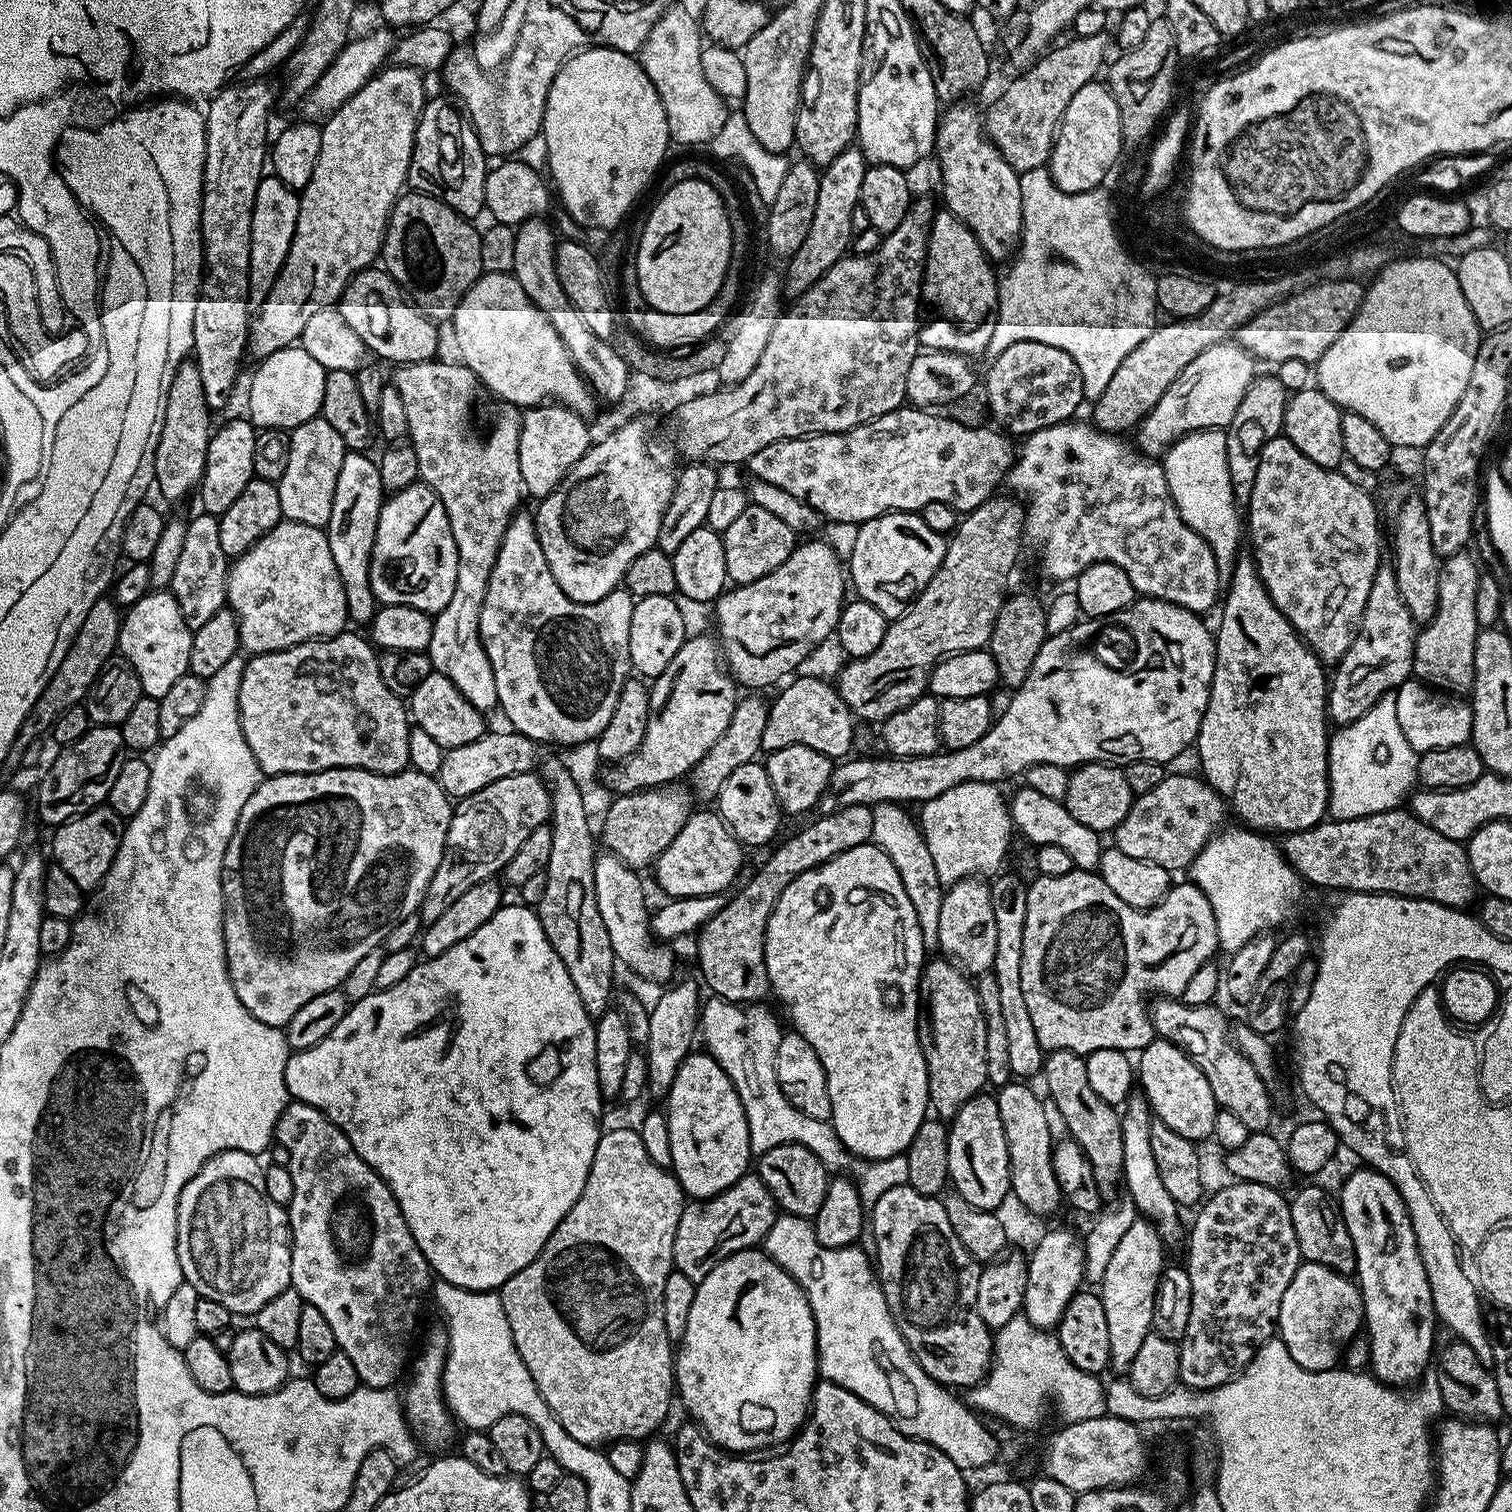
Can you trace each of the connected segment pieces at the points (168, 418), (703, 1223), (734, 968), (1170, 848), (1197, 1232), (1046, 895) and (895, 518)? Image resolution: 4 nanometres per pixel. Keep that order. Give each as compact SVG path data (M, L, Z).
M185 360L178 367L166 400L162 433L154 456L154 486L161 496L176 502L199 487L204 476L206 454L209 450L212 410L203 393L202 378L195 361Z
M752 1170L716 1196L705 1200L689 1199L682 1210L682 1218L678 1218L678 1230L674 1230L672 1263L675 1271L700 1284L702 1278L730 1254L757 1247L770 1226L774 1226L777 1215L776 1200L766 1182Z
M867 804L846 806L837 812L817 817L813 824L806 825L801 832L784 841L778 848L773 847L773 852L764 865L744 885L739 885L740 892L735 895L733 893L728 904L722 906L722 910L718 910L718 914L714 914L714 918L710 918L710 922L706 922L700 929L696 956L700 959L700 972L705 980L703 983L706 988L708 983L707 991L711 995L721 996L723 1000L735 1004L767 1001L770 985L764 953L766 926L782 890L786 890L786 886L790 886L798 874L806 874L806 870L814 870L830 858L872 840L874 818L871 807Z
M1166 774L1154 790L1146 790L1146 794L1135 797L1130 814L1126 814L1114 829L1114 847L1129 858L1157 864L1173 874L1179 873L1179 868L1191 866L1194 858L1223 825L1220 823L1226 813L1224 797L1214 791L1207 780L1196 776Z
M1235 1181L1229 1185L1220 1189L1216 1196L1209 1195L1203 1201L1202 1207L1195 1213L1196 1221L1190 1224L1190 1235L1186 1240L1186 1267L1192 1301L1190 1326L1186 1326L1186 1334L1178 1343L1179 1383L1187 1388L1206 1390L1230 1382L1251 1362L1257 1350L1277 1335L1282 1294L1286 1294L1290 1278L1294 1278L1302 1263L1294 1222L1290 1218L1289 1199L1284 1198L1279 1189L1262 1186L1261 1183Z
M1073 870L1070 873L1062 874L1060 877L1050 877L1041 875L1035 882L1028 885L1028 893L1026 894L1026 930L1022 930L1022 998L1026 998L1026 1007L1030 1009L1030 1018L1034 1021L1034 1034L1038 1034L1038 1042L1044 1047L1045 1053L1057 1052L1058 1050L1070 1050L1077 1052L1079 1056L1087 1057L1088 1053L1094 1050L1102 1050L1103 1048L1113 1048L1114 1050L1122 1050L1129 1054L1139 1053L1147 1044L1152 1043L1154 1039L1154 1029L1152 1026L1152 1017L1150 1015L1150 998L1179 998L1182 990L1186 990L1186 986L1190 983L1190 978L1194 978L1194 974L1198 974L1198 970L1202 970L1204 964L1209 963L1213 959L1212 955L1218 952L1218 926L1214 918L1214 910L1210 906L1210 898L1206 898L1206 894L1202 894L1202 890L1196 884L1191 882L1173 883L1166 895L1161 898L1160 903L1155 904L1152 908L1135 908L1134 906L1126 906L1126 902L1122 902L1122 898L1118 898L1118 894L1114 894L1114 890L1110 890L1110 886L1106 886L1106 882L1096 872L1081 872Z
M887 512L884 516L859 525L855 532L856 537L852 540L852 557L847 557L846 560L846 572L850 577L851 587L852 584L856 587L855 595L870 602L870 606L877 608L883 616L901 616L903 612L908 611L912 601L920 595L920 591L940 569L946 547L945 537L930 530L930 526L926 526L926 522L922 522L920 515L915 512Z

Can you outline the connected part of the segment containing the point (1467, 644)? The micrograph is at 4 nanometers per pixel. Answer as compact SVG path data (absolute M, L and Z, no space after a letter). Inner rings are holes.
M1465 550L1453 556L1443 557L1438 574L1438 610L1429 624L1417 631L1414 658L1412 659L1412 676L1421 684L1437 689L1445 694L1471 693L1474 682L1474 642L1480 631L1480 623L1474 614L1474 601L1478 598L1478 578L1482 568L1476 565L1471 551Z

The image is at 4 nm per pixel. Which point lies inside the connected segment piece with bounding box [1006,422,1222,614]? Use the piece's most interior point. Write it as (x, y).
(1092, 498)

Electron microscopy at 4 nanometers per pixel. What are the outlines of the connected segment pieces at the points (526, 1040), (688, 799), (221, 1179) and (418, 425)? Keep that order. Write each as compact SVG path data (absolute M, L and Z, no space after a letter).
M505 903L470 938L462 938L450 950L437 956L421 959L402 978L402 982L389 988L371 992L366 998L355 1001L348 1013L330 1030L322 1042L312 1048L293 1051L286 1062L286 1086L292 1100L314 1106L321 1114L334 1121L346 1134L350 1146L386 1182L410 1226L418 1250L426 1258L429 1268L439 1279L459 1288L475 1292L499 1290L518 1270L530 1266L534 1258L546 1246L550 1234L566 1218L570 1206L578 1202L582 1186L586 1186L586 1174L590 1174L590 1162L594 1162L594 1150L602 1135L600 1128L600 1103L598 1070L594 1066L593 1017L584 1009L562 958L554 954L554 946L542 930L542 922L535 911L520 904Z
M673 782L658 788L645 788L639 792L625 792L615 797L616 801L604 816L604 825L599 825L598 836L603 847L613 852L626 866L637 870L651 869L656 859L664 853L666 846L678 838L678 830L686 826L694 811L694 796L687 787L679 788Z
M220 1152L216 1156L211 1156L196 1176L184 1184L184 1189L180 1192L176 1203L176 1249L184 1280L190 1286L194 1286L194 1290L198 1290L202 1298L214 1298L214 1302L222 1302L222 1306L226 1306L226 1310L230 1310L237 1317L251 1317L258 1310L262 1310L262 1306L266 1306L270 1298L282 1294L282 1290L286 1290L292 1283L292 1250L289 1244L290 1216L284 1213L287 1212L285 1205L274 1202L274 1198L266 1194L264 1168L256 1160L259 1159L251 1152Z
M441 358L423 360L417 364L401 364L395 369L394 387L402 394L406 406L406 426L408 440L412 449L418 454L420 480L438 494L446 514L450 518L450 530L458 546L458 578L450 602L441 612L435 613L432 622L432 637L426 653L432 661L435 671L442 673L478 711L488 714L497 707L494 670L490 658L480 641L480 615L482 602L486 598L486 586L490 582L490 570L496 561L502 538L506 534L508 523L512 521L521 507L522 474L518 454L520 453L521 409L515 406L501 407L496 425L488 432L488 437L478 436L472 432L472 407L476 404L476 391L482 385L476 375L462 362L447 364Z

